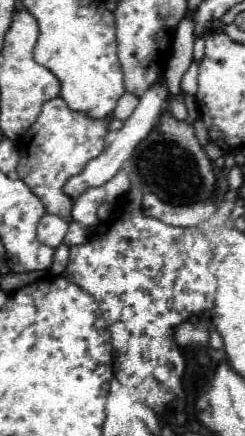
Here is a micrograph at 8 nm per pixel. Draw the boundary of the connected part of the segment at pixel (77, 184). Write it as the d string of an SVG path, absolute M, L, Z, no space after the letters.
M160 79L158 83L154 83L154 85L140 97L140 103L138 103L136 111L124 121L124 127L118 129L118 131L110 131L110 133L106 135L106 147L104 147L104 151L102 151L96 159L92 159L82 173L78 173L78 175L74 175L72 179L68 179L64 191L66 191L70 197L76 199L76 197L78 197L80 193L84 193L86 189L90 189L90 187L100 187L100 185L108 183L108 181L122 169L122 163L132 157L136 145L152 131L152 125L156 125L156 117L160 117L160 113L162 113L164 107L166 107L166 103L164 103L166 99L168 99L168 85L166 85L164 79Z

